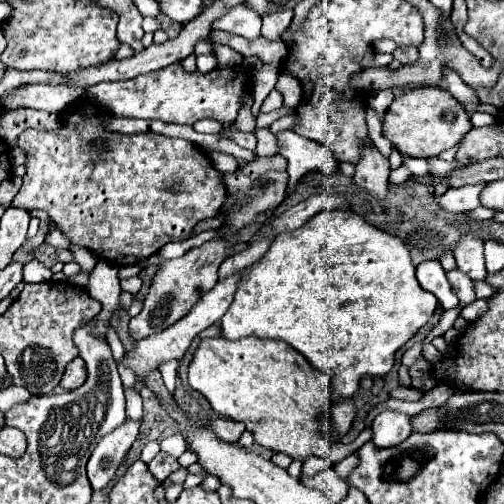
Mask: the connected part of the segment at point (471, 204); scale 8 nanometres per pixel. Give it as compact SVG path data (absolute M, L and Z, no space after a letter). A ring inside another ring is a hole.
M470 184L462 188L450 188L444 196L438 196L442 208L450 212L470 212L480 206L480 192L486 184Z

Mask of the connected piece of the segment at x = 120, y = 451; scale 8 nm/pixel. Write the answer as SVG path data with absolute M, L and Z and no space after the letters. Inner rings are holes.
M126 418L114 432L106 434L94 448L86 470L87 477L94 490L102 490L116 474L124 456L132 448L140 430L140 420Z

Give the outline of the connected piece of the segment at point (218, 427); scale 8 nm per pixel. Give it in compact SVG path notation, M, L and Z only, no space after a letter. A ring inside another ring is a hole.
M218 418L218 420L212 420L210 422L212 430L224 440L224 442L238 442L242 432L246 430L242 422L234 422L230 418Z

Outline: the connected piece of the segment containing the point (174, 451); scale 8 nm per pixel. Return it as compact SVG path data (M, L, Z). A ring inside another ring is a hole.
M180 434L178 436L168 436L168 438L160 440L160 446L162 446L164 452L168 452L168 454L172 454L176 458L186 452L186 442L184 442L184 436L180 436Z

